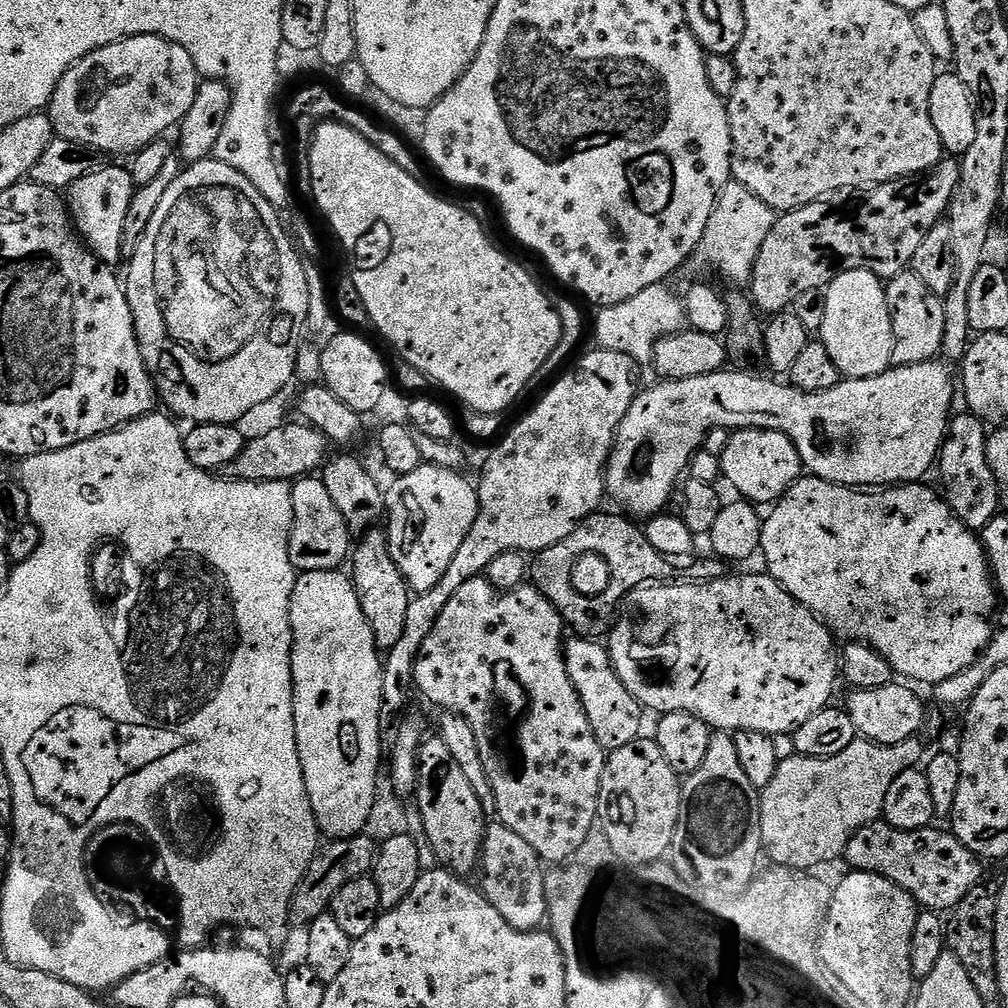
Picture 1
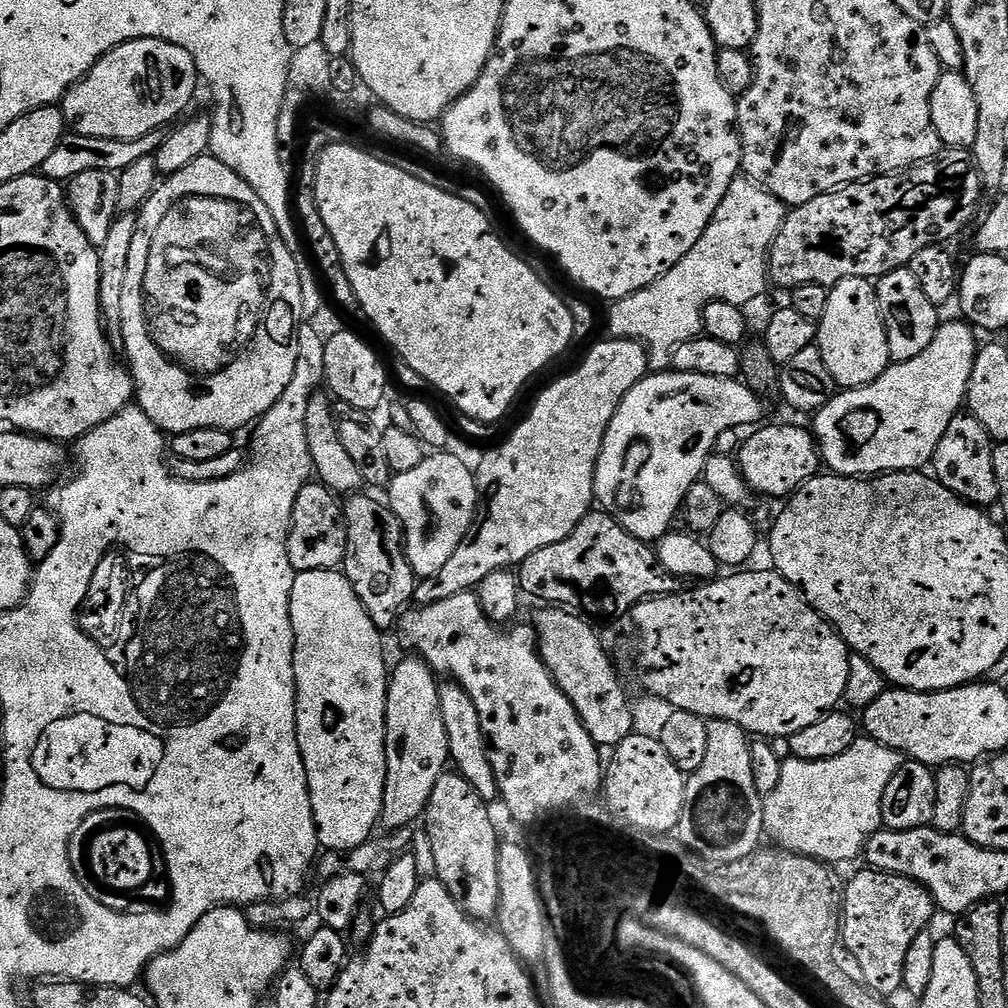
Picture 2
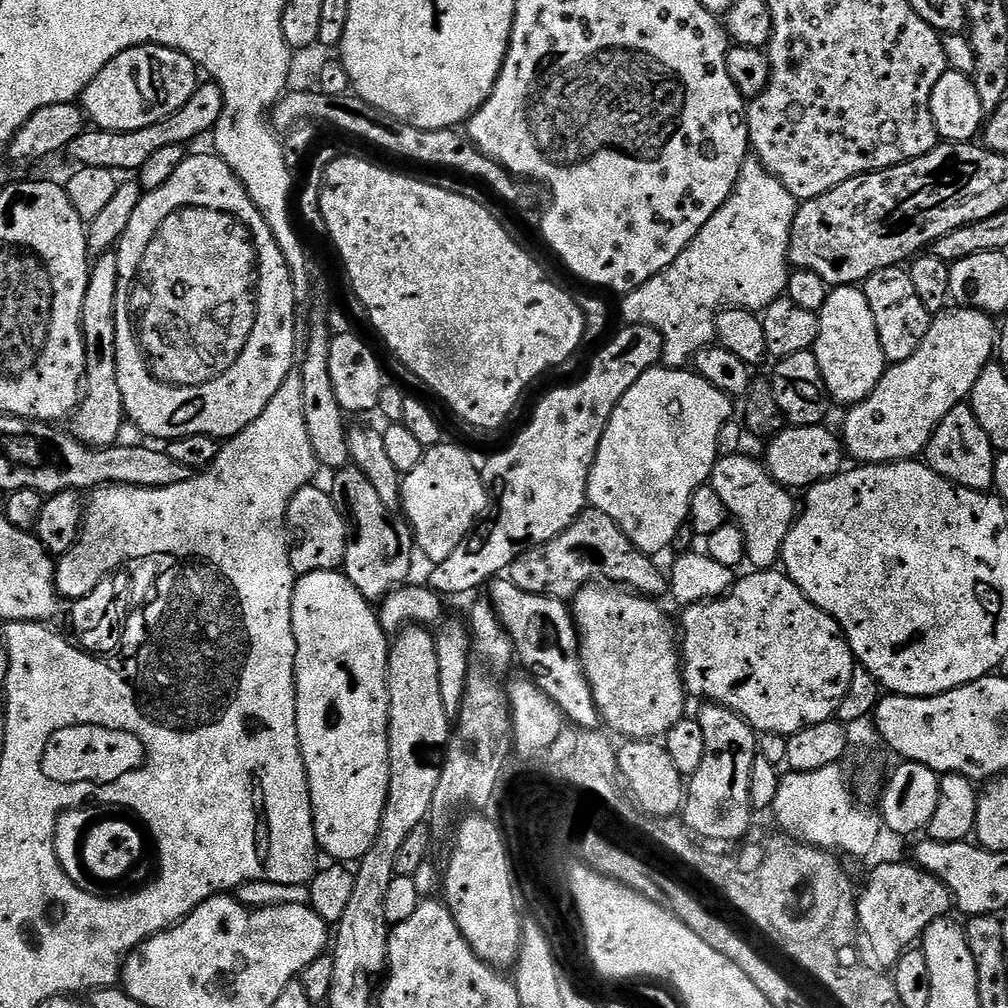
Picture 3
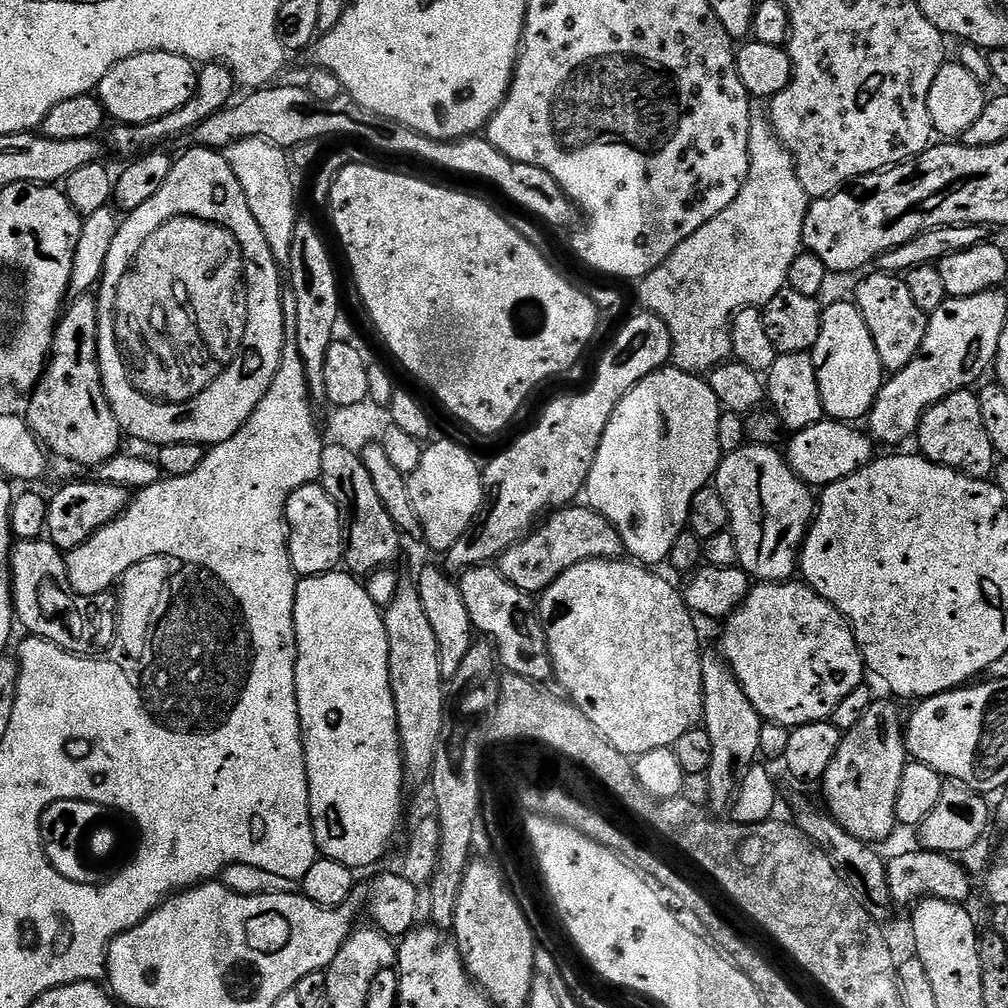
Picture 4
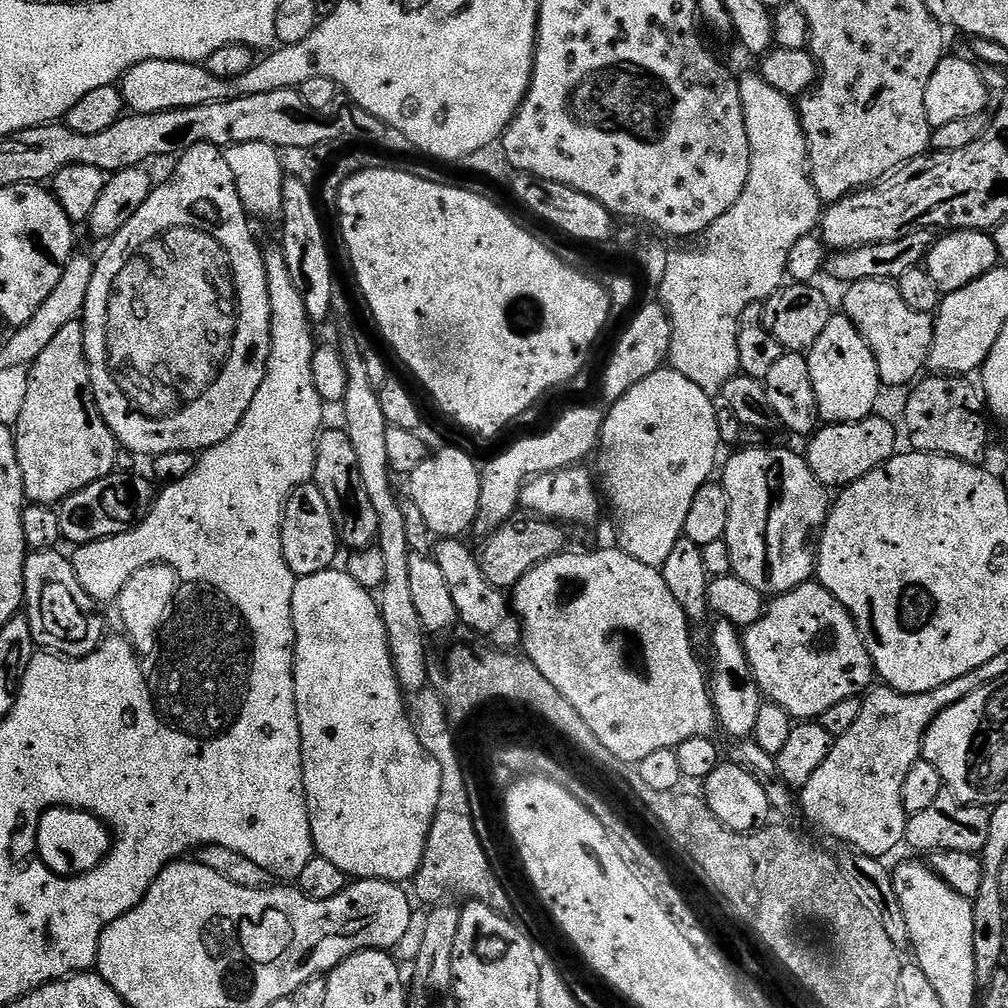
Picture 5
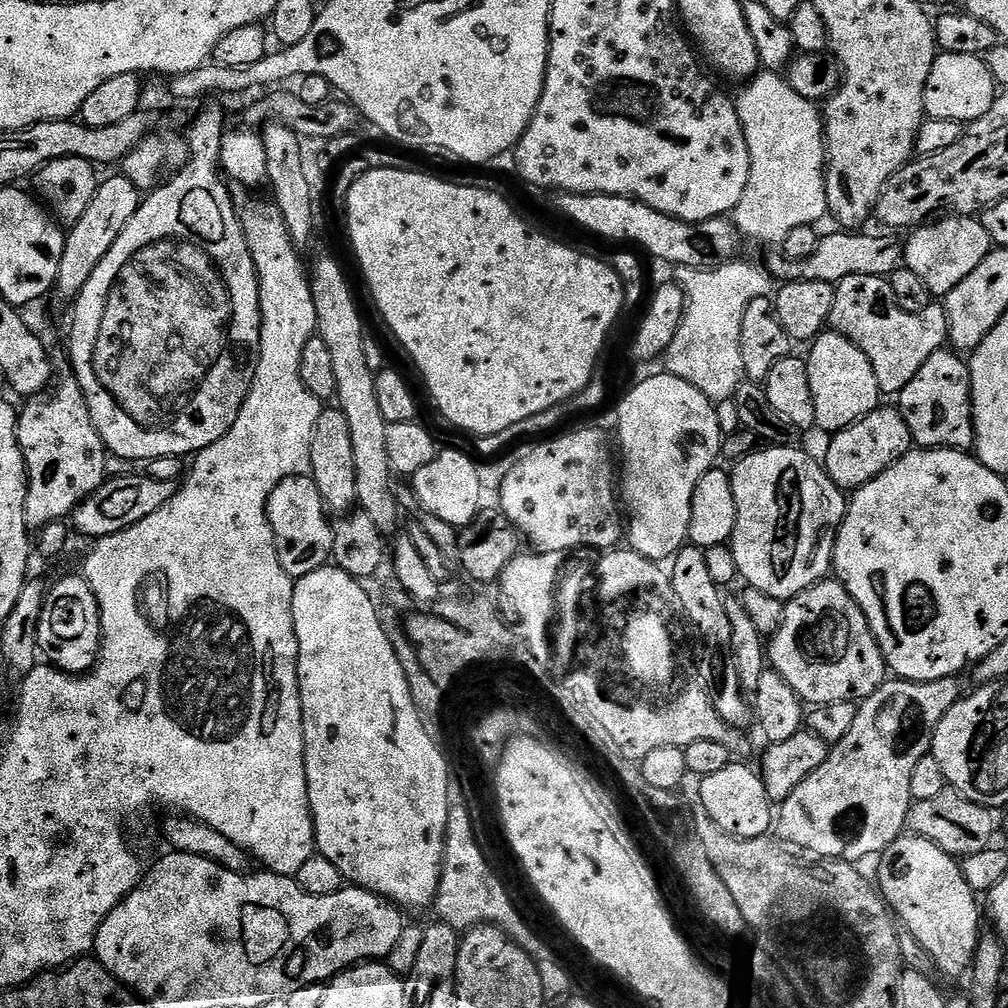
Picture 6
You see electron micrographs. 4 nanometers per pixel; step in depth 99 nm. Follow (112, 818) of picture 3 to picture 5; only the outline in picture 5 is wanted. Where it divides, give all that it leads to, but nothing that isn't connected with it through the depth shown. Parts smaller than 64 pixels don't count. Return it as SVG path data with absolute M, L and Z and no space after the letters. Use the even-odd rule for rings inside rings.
M50 808L40 818L36 831L36 852L42 858L45 869L60 876L84 876L100 865L112 850L114 836L107 824L92 812L83 812L81 808Z

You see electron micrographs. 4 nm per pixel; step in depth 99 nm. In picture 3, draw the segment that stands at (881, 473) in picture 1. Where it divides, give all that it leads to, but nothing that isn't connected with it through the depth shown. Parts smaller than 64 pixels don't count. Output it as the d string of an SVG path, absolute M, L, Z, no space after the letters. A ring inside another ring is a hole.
M949 306L943 312L932 317L930 330L926 330L926 338L901 364L893 364L885 371L884 376L874 386L874 390L862 402L851 405L844 416L844 432L842 443L847 455L860 464L890 464L893 460L915 460L923 453L930 442L938 422L954 410L958 403L967 401L972 395L974 382L978 382L978 374L993 359L994 349L998 344L998 328L993 317L987 312L979 312L973 308ZM657 366L642 374L608 419L590 470L588 504L602 514L610 514L638 550L649 554L669 551L678 530L689 523L692 496L712 479L712 467L718 459L718 434L722 434L724 423L733 419L732 404L733 397L710 386L695 371Z

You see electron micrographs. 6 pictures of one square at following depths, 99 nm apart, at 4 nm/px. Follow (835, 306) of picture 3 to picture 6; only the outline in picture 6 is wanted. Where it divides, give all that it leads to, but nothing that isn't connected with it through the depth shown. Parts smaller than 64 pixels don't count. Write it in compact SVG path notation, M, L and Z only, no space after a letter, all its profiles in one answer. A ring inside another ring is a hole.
M825 330L811 341L812 348L806 353L808 373L810 374L810 390L814 394L814 414L816 428L819 431L835 434L849 428L863 416L881 407L882 393L878 386L878 378L874 378L874 366L870 366L870 358L850 342L842 334Z

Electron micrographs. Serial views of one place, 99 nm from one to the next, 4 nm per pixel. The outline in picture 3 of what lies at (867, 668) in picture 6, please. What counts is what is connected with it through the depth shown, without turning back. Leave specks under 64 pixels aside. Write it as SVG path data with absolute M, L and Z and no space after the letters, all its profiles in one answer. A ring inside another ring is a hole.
M752 570L749 576L741 575L730 591L721 596L719 600L705 600L703 604L690 604L683 609L684 628L682 624L682 675L684 686L689 697L705 696L705 701L721 704L730 710L734 710L757 733L793 736L798 730L806 730L806 726L818 726L818 722L826 722L835 717L842 698L846 698L846 689L850 687L850 678L854 674L857 662L852 655L852 648L844 637L840 624L830 614L826 614L802 590L790 577L780 570Z

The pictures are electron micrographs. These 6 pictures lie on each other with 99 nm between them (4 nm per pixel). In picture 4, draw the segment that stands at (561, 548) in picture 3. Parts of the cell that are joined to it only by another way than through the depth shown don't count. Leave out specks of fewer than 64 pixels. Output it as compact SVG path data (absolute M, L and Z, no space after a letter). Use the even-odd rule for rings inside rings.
M576 507L555 509L523 540L510 546L498 557L502 578L506 578L510 586L518 586L518 590L529 594L539 594L548 589L566 570L570 570L570 566L578 566L578 562L615 560L625 555L622 538L606 517L593 508Z

